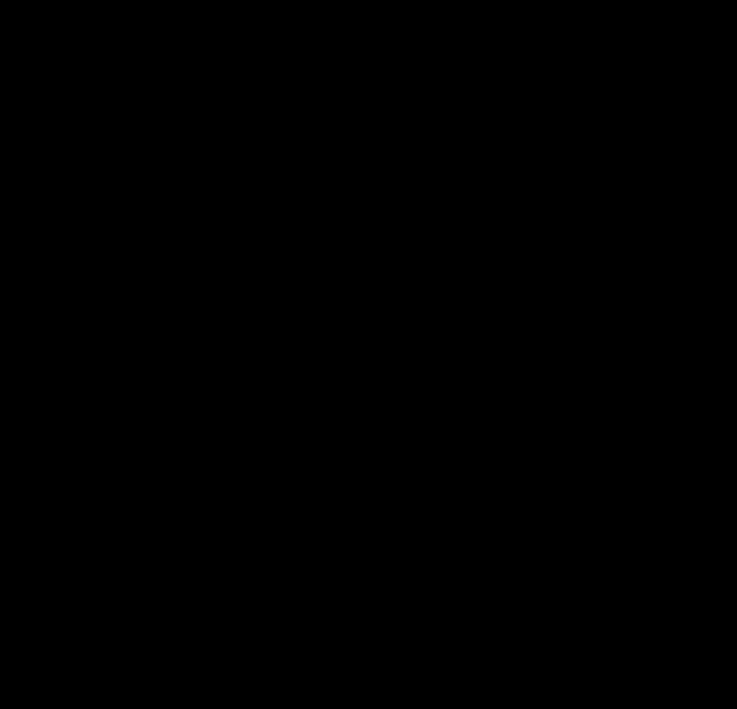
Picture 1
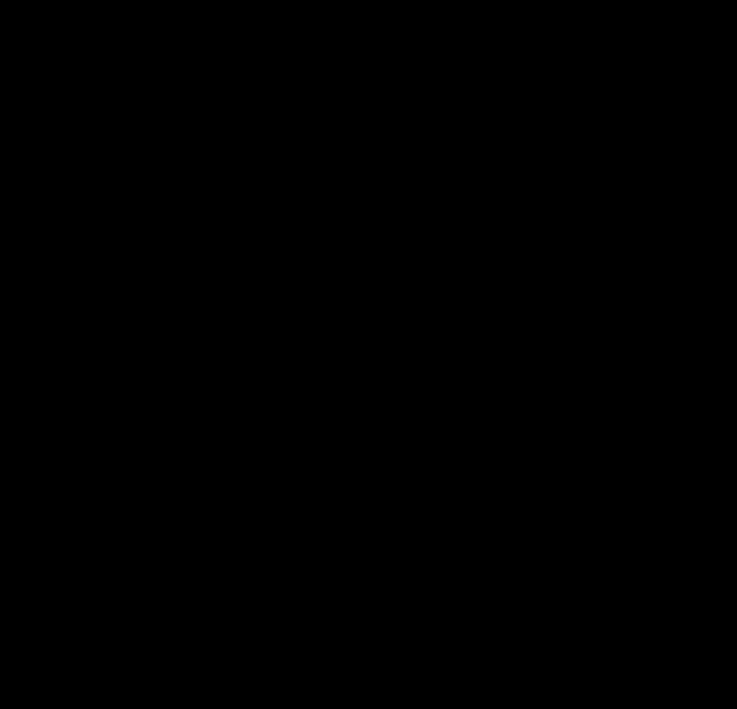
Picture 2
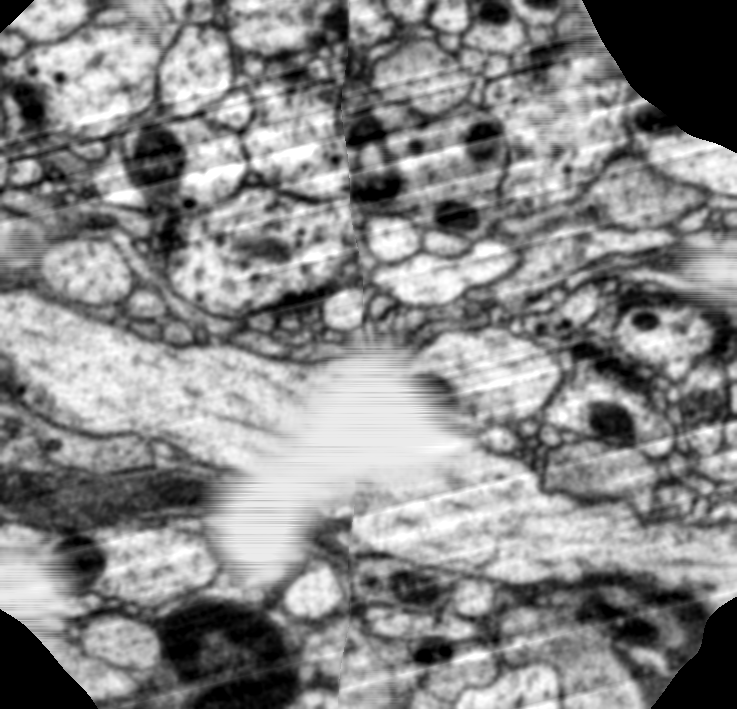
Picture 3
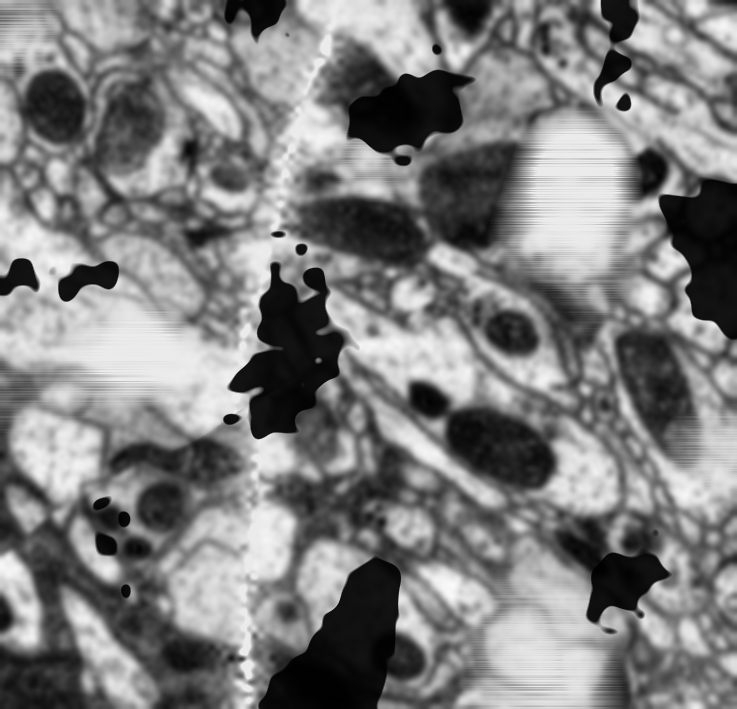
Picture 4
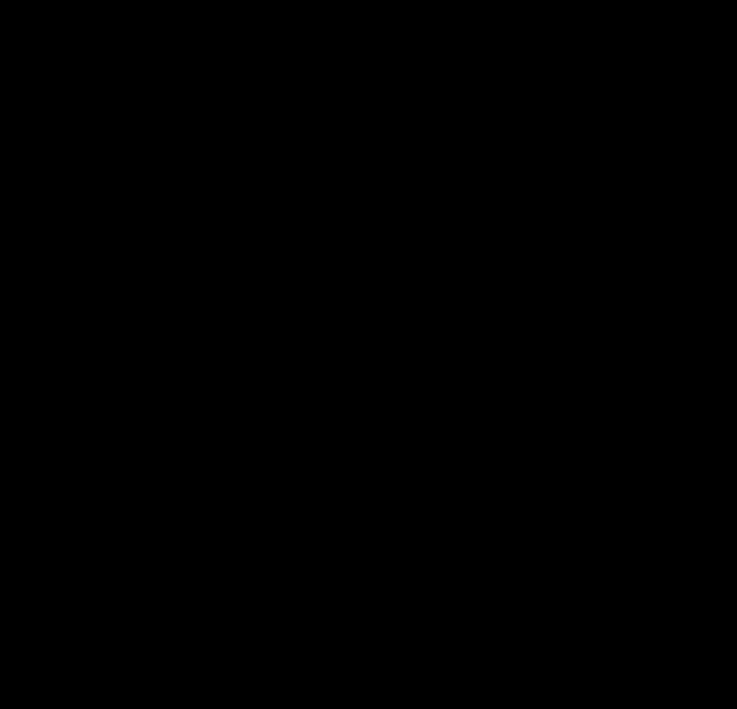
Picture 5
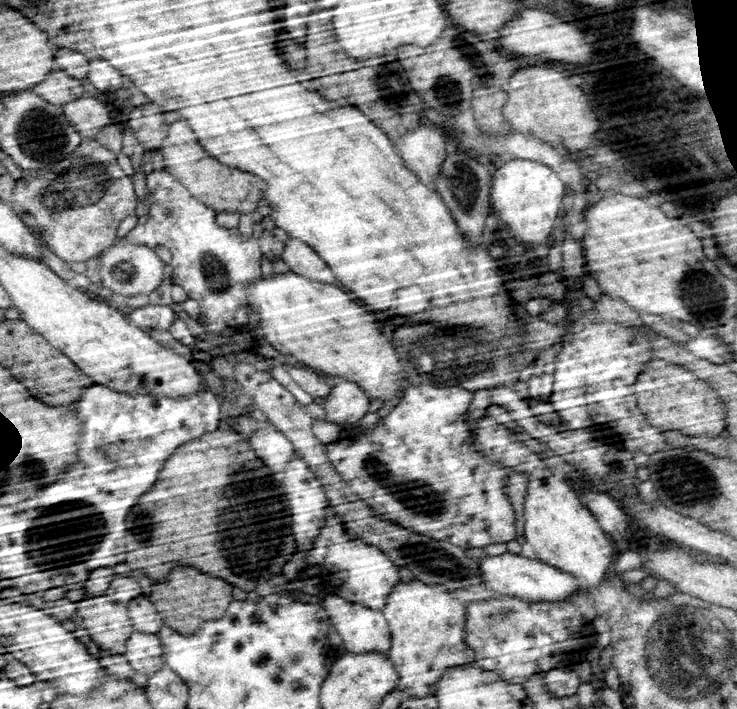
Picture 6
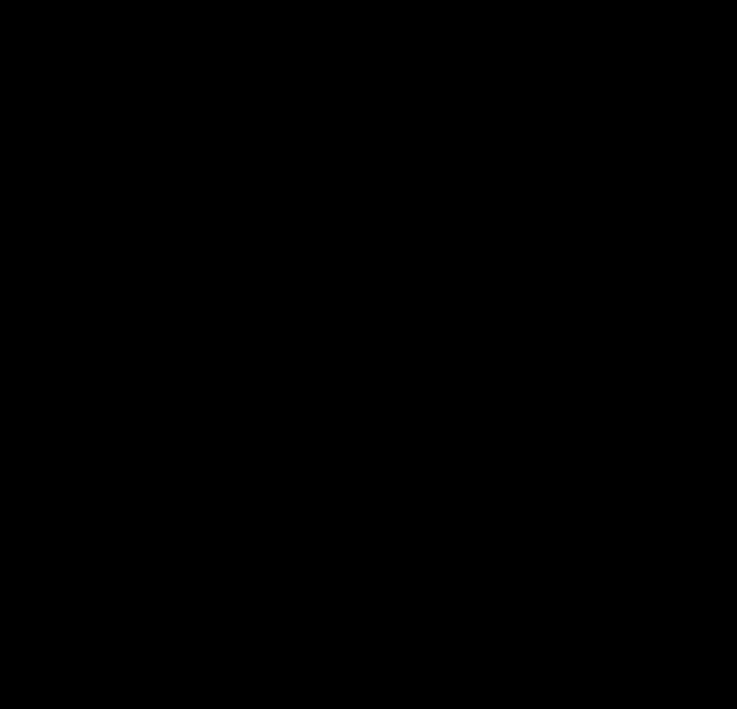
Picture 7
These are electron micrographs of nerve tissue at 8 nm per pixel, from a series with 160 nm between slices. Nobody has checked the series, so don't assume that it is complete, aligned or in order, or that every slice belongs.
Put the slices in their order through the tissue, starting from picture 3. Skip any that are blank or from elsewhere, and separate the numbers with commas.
3, 6, 4

